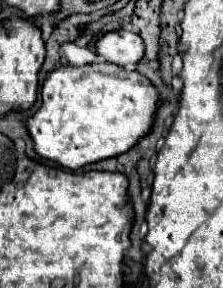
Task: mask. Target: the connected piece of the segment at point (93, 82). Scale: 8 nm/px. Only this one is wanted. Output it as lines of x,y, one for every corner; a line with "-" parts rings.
92,63
84,67
62,65
48,73
42,85
42,105
28,119
28,131
40,157
50,159
66,169
82,169
84,165
122,155
130,151
142,137
146,137
154,127
158,101
158,89
150,83
150,79
144,79
144,75
136,71
128,71
126,67
112,63

